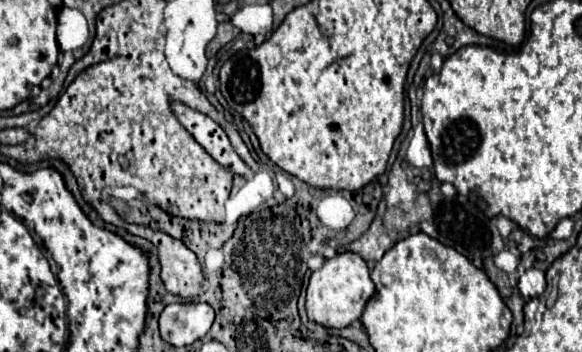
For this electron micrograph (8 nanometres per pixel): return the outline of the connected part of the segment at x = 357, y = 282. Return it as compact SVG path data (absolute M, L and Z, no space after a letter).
M338 253L334 259L326 261L322 269L310 275L308 293L306 293L306 311L308 319L324 327L344 329L360 319L368 299L374 295L374 283L370 279L370 269L358 253Z

